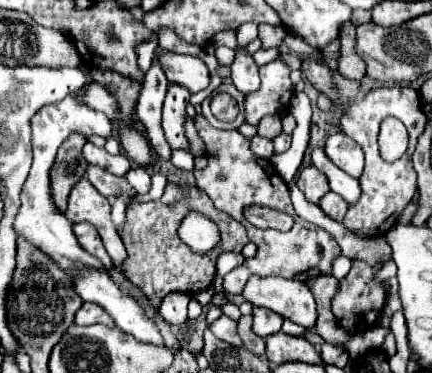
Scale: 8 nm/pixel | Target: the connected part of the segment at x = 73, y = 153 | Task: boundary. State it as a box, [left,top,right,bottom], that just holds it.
[50,134,88,212]

